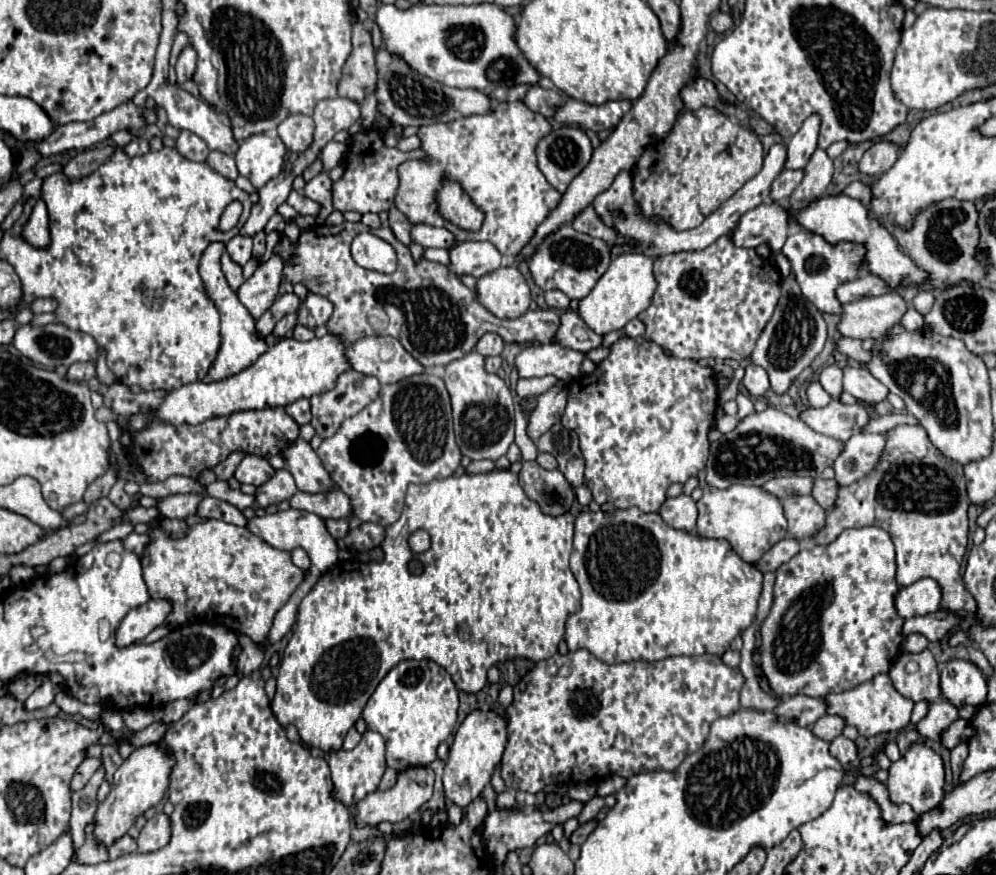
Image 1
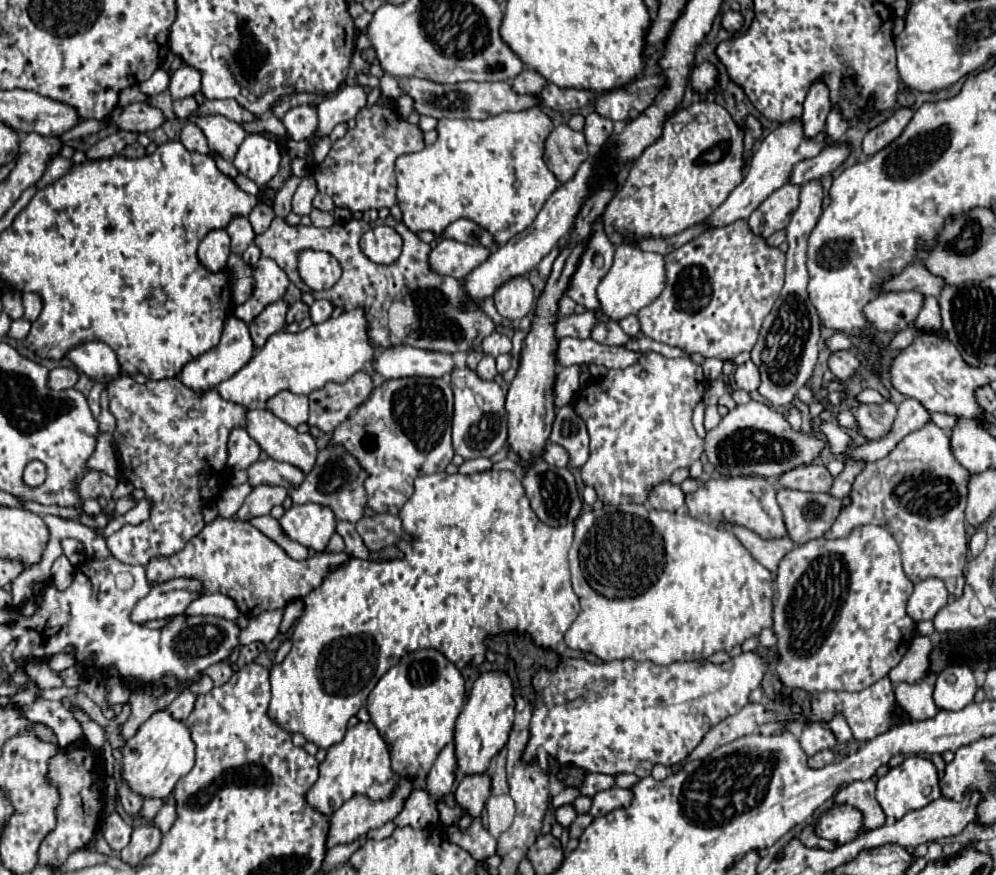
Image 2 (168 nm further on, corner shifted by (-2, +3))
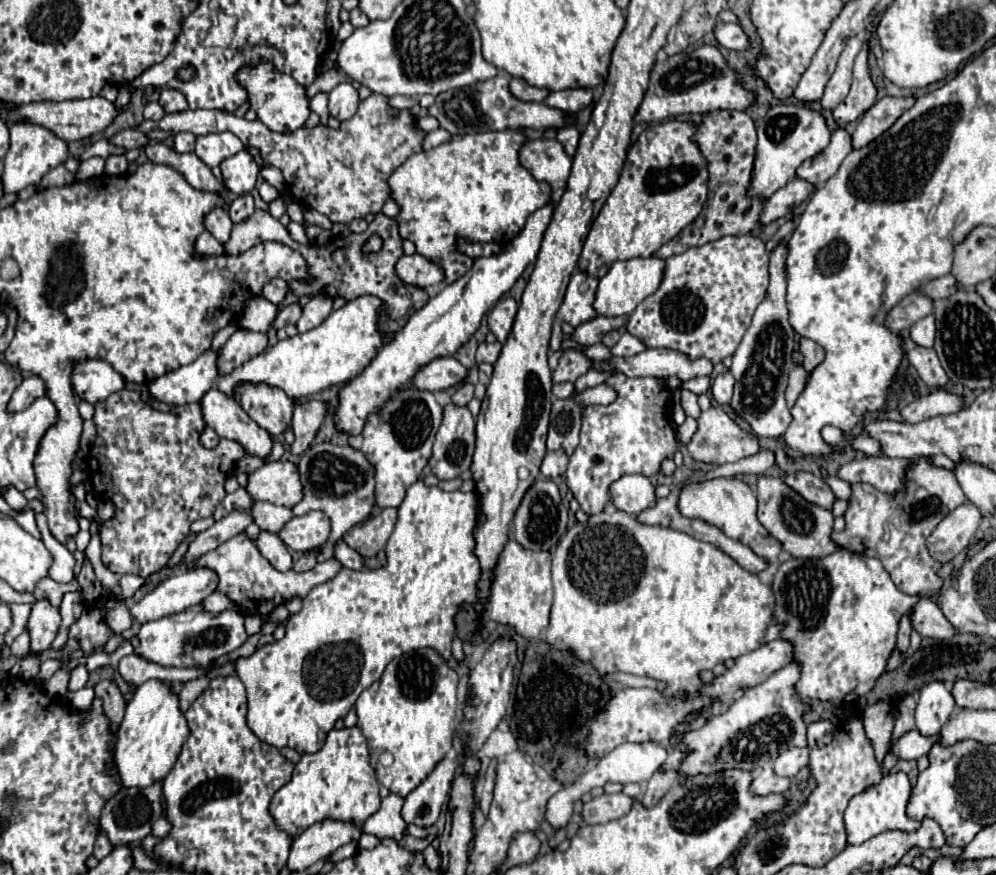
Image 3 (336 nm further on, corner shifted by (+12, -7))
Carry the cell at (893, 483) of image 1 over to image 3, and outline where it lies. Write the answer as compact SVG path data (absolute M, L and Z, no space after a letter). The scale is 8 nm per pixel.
M926 457L914 461L906 479L908 489L896 495L880 493L872 485L864 483L852 485L854 497L844 515L846 529L842 533L832 533L832 539L838 547L880 559L900 591L908 595L920 593L924 597L932 597L940 591L944 581L936 575L940 563L932 563L926 549L926 537L950 511L960 507L966 497L954 473L934 467Z

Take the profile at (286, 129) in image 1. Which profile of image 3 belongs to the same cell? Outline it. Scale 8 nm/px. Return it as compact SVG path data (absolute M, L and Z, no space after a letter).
M262 59L256 67L242 65L240 71L236 71L236 81L246 89L250 107L256 111L258 119L268 129L278 131L278 133L290 133L290 131L304 127L304 123L310 115L306 87L300 87L300 83L296 83L290 75L276 71L272 63Z

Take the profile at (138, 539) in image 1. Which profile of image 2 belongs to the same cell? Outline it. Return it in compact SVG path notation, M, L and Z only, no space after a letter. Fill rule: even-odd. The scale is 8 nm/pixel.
M122 375L112 379L106 391L110 395L110 411L116 417L114 441L120 453L120 471L134 487L144 489L154 505L148 521L136 527L124 525L118 533L110 535L108 549L122 563L146 565L152 557L178 553L188 539L202 531L202 503L212 499L217 489L218 493L221 491L221 483L223 488L223 482L224 487L230 482L231 473L222 470L226 443L232 429L246 427L246 407L224 401L216 391L206 391L206 397L198 395L176 377L138 385L132 377ZM208 467L220 471L214 478L214 482L220 483L210 488L206 477L200 489L192 489L192 479L200 483L200 477L204 479L202 471Z

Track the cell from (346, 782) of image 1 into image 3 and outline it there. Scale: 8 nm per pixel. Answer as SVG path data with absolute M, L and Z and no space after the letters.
M358 727L332 729L320 751L300 755L290 781L272 797L270 815L276 827L290 837L300 835L310 825L324 819L362 825L380 809L378 787L380 783L370 765L368 747L362 731Z

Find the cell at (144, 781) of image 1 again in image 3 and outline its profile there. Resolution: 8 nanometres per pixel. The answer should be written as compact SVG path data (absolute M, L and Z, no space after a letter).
M162 679L144 681L128 701L124 719L118 729L114 759L122 785L148 787L154 781L162 781L174 767L186 739L188 723L180 711L178 695L172 691L172 683Z

